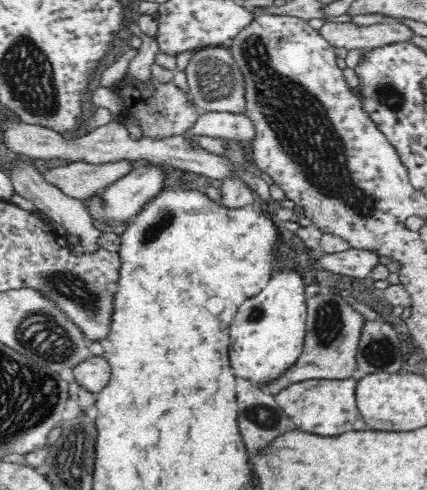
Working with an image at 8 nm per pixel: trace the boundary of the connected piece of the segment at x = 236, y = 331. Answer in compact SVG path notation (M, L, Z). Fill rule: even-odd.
M277 269L263 291L239 306L239 313L230 325L229 357L235 373L251 381L256 387L266 388L281 379L297 363L304 351L307 304L305 283L301 275L287 269Z

